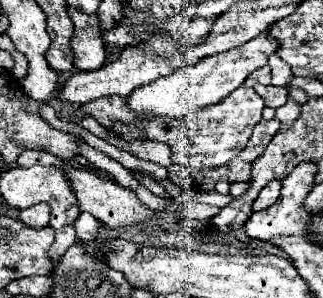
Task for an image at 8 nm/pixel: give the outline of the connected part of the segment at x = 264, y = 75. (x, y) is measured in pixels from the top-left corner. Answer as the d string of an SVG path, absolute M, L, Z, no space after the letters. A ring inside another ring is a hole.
M263 66L263 68L257 68L245 82L245 86L255 86L255 84L271 84L271 70L269 66Z

